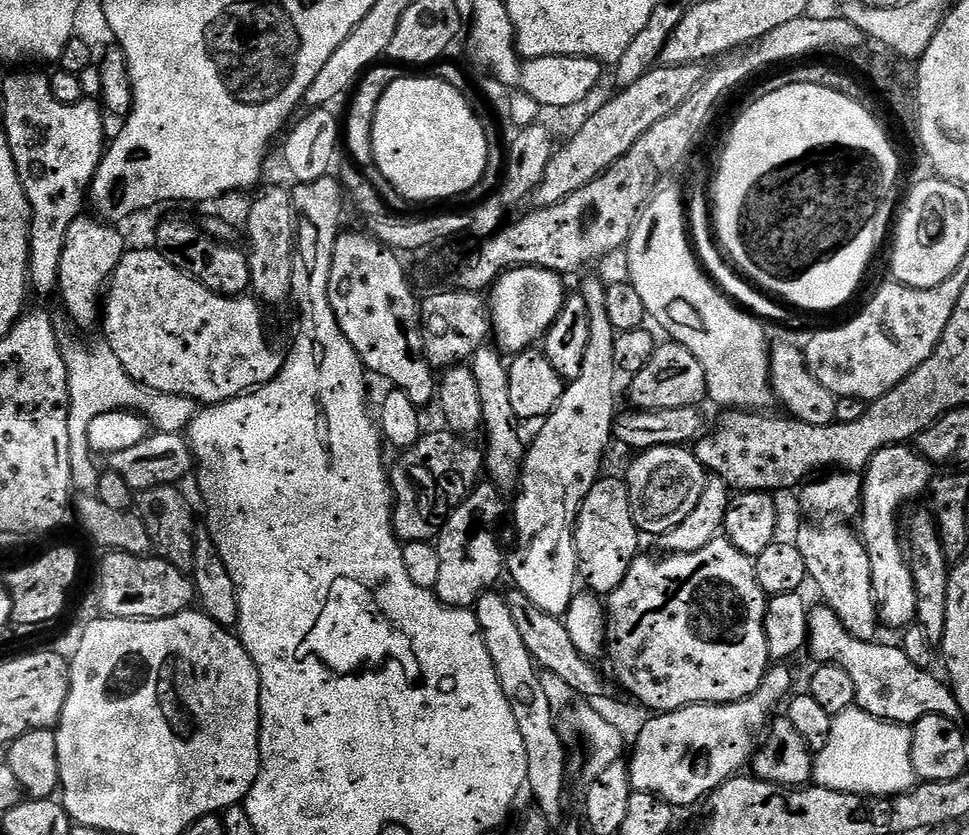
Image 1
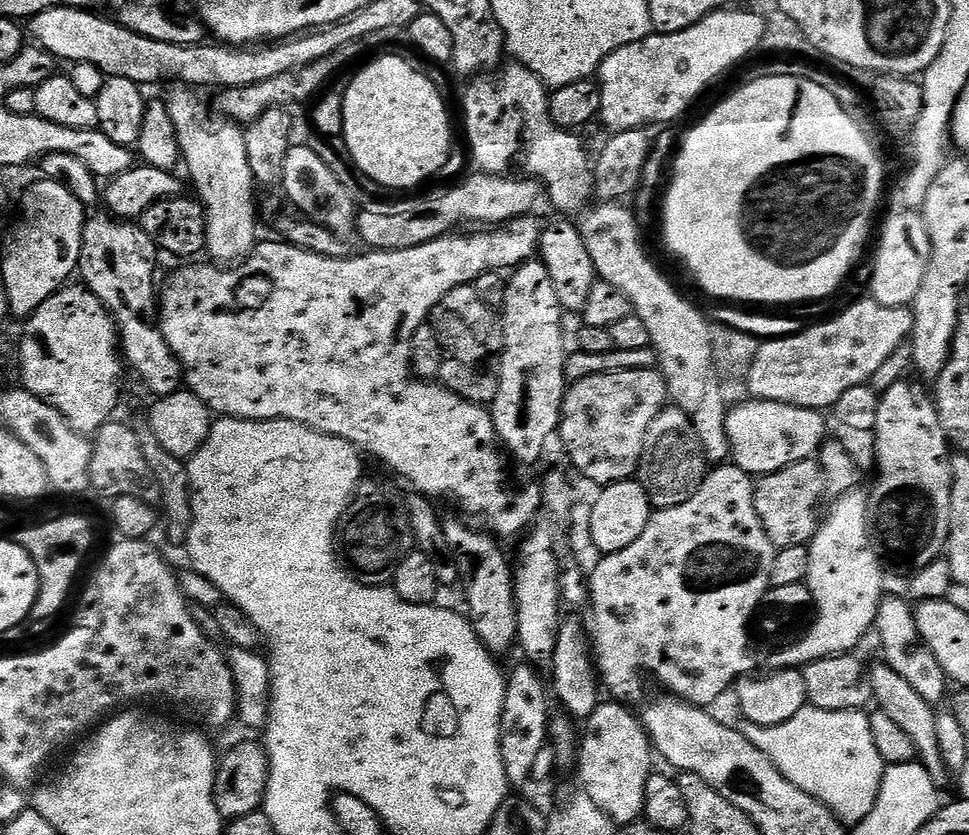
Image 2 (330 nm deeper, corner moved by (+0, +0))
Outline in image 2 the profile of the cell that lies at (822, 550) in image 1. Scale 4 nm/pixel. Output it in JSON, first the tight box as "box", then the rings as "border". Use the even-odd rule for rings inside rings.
{"box":[870,662,950,785],"border":[[[876,662],[871,665],[870,675],[872,678],[872,699],[875,707],[879,711],[889,716],[896,725],[914,742],[916,760],[934,778],[934,782],[939,785],[945,783],[944,779],[950,776],[948,768],[944,765],[942,750],[938,750],[938,722],[936,721],[937,709],[922,698],[903,678],[898,678],[894,670],[883,662]]]}

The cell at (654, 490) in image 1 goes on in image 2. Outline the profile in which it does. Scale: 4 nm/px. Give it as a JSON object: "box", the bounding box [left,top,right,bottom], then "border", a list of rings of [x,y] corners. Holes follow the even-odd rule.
{"box":[638,407,710,509],"border":[[[678,407],[663,408],[658,418],[654,418],[644,439],[644,453],[640,456],[638,473],[640,484],[646,490],[653,509],[682,506],[682,502],[686,502],[686,498],[693,496],[698,486],[702,486],[709,471],[710,465],[704,457],[702,442],[698,442],[694,422],[690,422],[690,418],[686,418],[684,411]]]}

